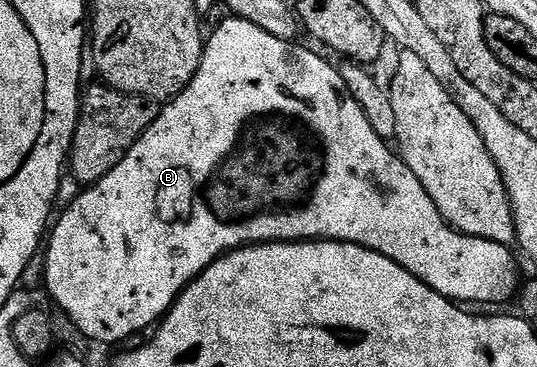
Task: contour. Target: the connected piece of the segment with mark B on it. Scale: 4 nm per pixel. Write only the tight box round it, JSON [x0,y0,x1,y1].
[44,16,521,343]

